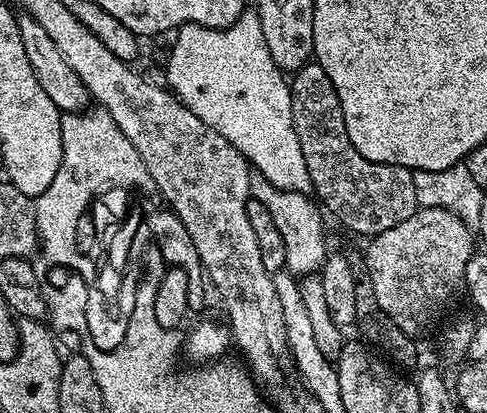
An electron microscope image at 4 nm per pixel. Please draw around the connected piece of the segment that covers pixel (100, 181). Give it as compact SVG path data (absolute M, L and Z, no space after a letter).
M101 106L63 115L62 146L74 146L74 156L68 148L62 148L62 157L68 162L68 166L74 166L74 190L70 190L70 202L74 204L64 204L62 208L54 210L48 204L34 200L38 238L41 247L46 249L41 253L41 262L54 261L54 255L48 250L53 245L62 247L77 241L80 228L75 226L74 220L82 224L96 198L105 197L113 188L135 188L138 192L152 194L158 192L152 174L148 174L144 166L142 155L138 153L136 146L132 146L132 142L128 142L128 138L124 138L116 122L112 122L106 109Z

